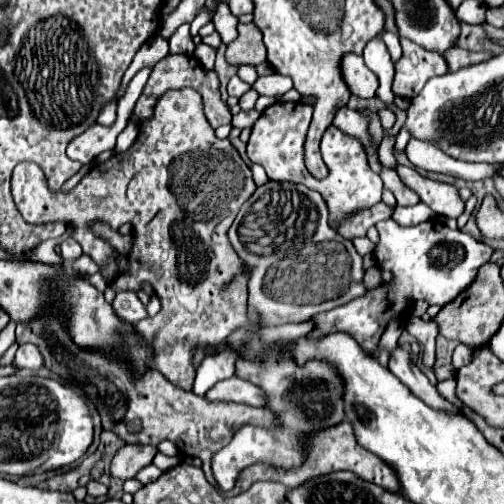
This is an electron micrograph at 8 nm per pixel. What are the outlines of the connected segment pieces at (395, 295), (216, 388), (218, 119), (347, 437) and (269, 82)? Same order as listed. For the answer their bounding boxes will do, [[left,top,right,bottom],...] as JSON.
[[306,218,492,356],[206,378,266,406],[131,54,232,128],[218,422,400,496],[252,73,293,96]]

